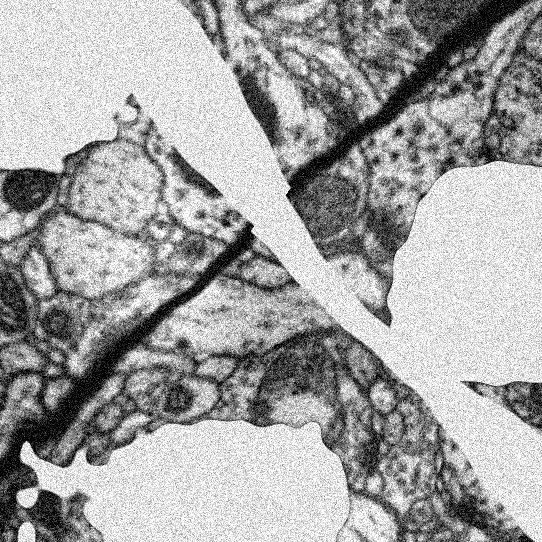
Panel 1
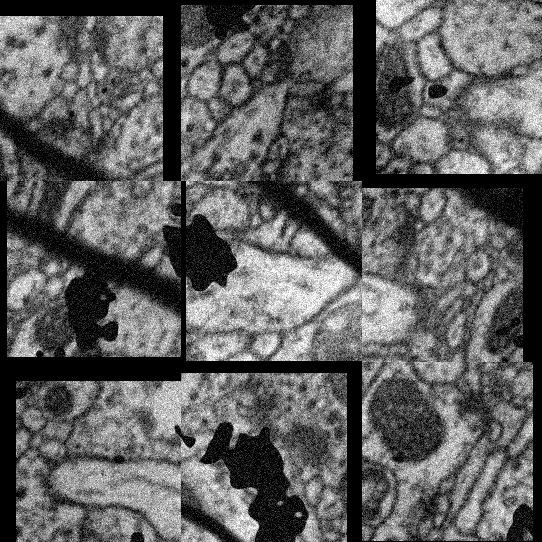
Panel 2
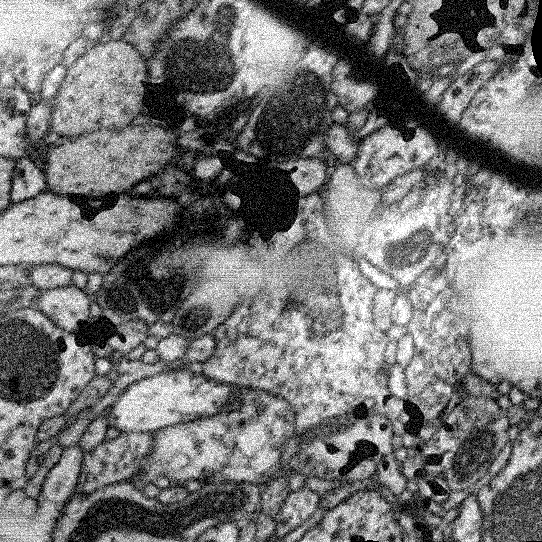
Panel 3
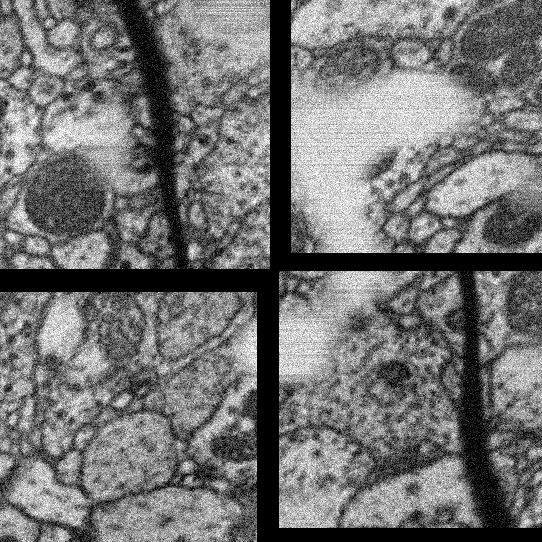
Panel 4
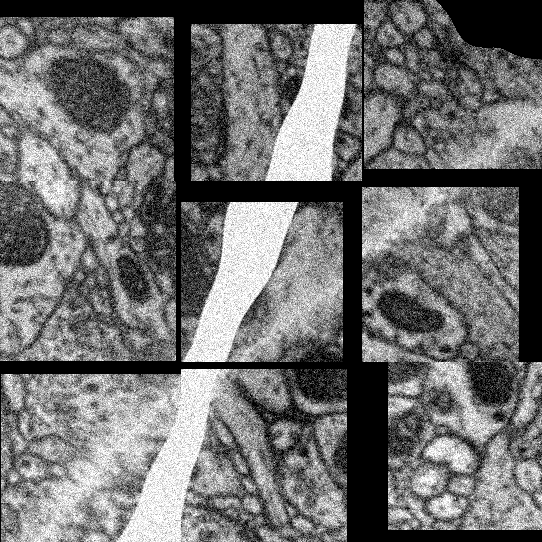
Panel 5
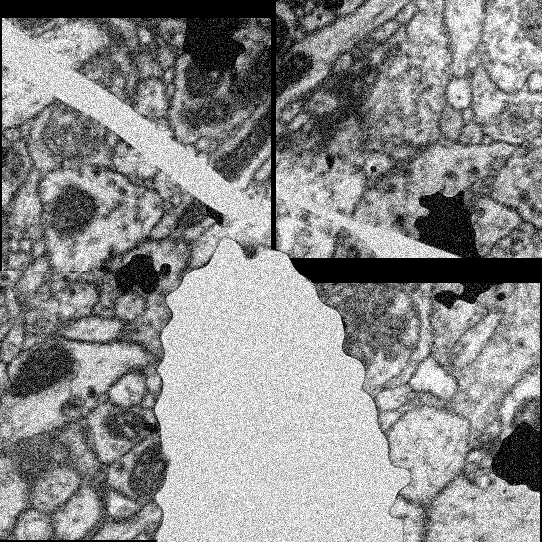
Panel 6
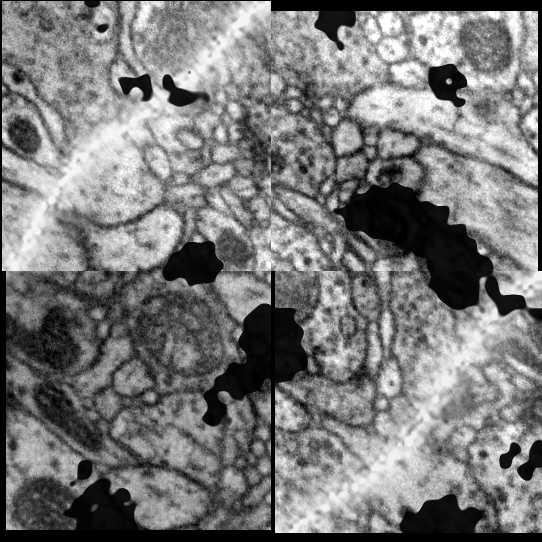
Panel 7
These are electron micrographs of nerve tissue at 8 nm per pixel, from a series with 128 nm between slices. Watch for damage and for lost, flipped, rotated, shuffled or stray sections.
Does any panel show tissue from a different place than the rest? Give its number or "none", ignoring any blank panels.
none

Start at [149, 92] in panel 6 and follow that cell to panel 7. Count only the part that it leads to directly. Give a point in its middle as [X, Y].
[117, 349]

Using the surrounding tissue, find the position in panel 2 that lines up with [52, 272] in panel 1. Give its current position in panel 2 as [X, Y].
[440, 51]

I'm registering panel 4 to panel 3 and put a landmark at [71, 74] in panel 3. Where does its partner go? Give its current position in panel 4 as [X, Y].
[94, 437]

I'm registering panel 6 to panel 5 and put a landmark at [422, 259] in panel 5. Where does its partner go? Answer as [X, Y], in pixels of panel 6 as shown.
[472, 411]

